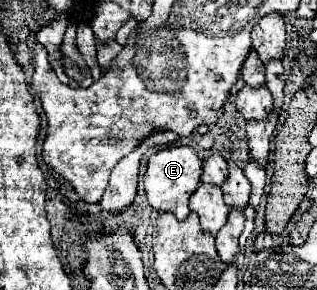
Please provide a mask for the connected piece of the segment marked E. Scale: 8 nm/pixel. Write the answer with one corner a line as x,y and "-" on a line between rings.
165,146
157,148
147,164
147,172
143,178
145,194
149,204
159,212
173,212
177,218
185,220
189,216
189,198
201,182
201,158
189,146

